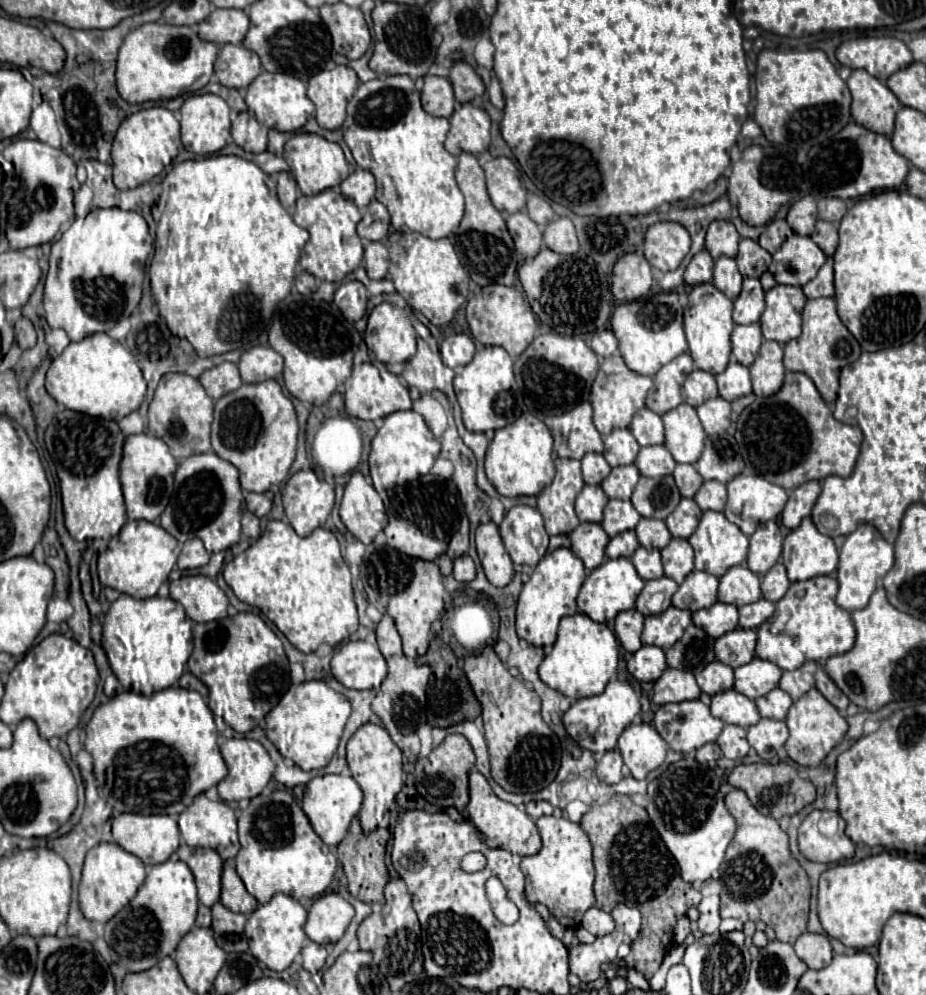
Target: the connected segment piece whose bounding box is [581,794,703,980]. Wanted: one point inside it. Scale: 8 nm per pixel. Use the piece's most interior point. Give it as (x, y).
(634, 867)

